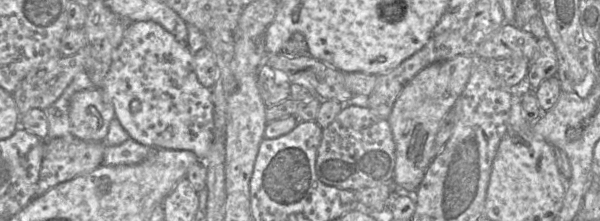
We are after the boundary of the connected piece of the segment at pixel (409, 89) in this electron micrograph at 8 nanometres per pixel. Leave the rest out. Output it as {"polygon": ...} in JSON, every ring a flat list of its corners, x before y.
{"polygon":[[458,55,419,71,402,89,388,118,395,143,393,181,401,193,415,194,433,160,435,137,445,115,463,92,475,66,475,56]]}

